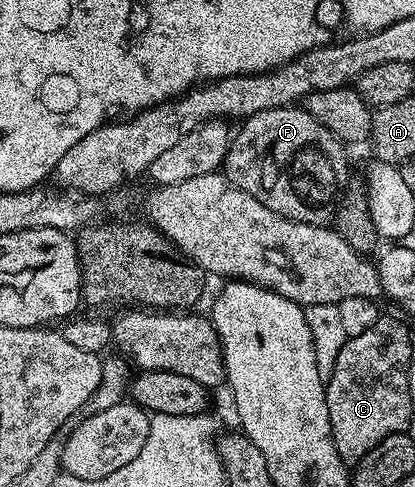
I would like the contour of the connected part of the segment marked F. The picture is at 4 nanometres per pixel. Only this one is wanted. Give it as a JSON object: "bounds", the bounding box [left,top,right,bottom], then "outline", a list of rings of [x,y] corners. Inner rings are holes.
{"bounds":[223,105,350,225],"outline":[[[301,105],[263,109],[263,113],[255,113],[238,127],[241,128],[238,131],[236,128],[223,164],[223,174],[229,182],[243,189],[243,193],[251,193],[255,201],[263,201],[267,209],[288,219],[317,225],[334,218],[338,200],[350,179],[349,159],[345,156],[346,144],[336,139],[331,129],[315,121],[315,117],[311,117],[311,113],[307,113]]]}

